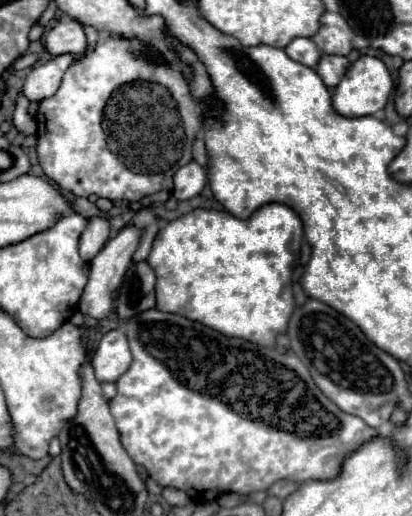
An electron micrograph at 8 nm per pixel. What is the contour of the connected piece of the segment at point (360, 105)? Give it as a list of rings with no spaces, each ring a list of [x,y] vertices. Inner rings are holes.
[[[361,55],[345,73],[345,77],[341,79],[341,83],[335,87],[333,91],[333,109],[339,115],[345,117],[361,117],[361,115],[373,115],[375,111],[383,109],[389,95],[393,89],[393,79],[385,67],[385,63],[377,57],[369,57],[369,55]]]

